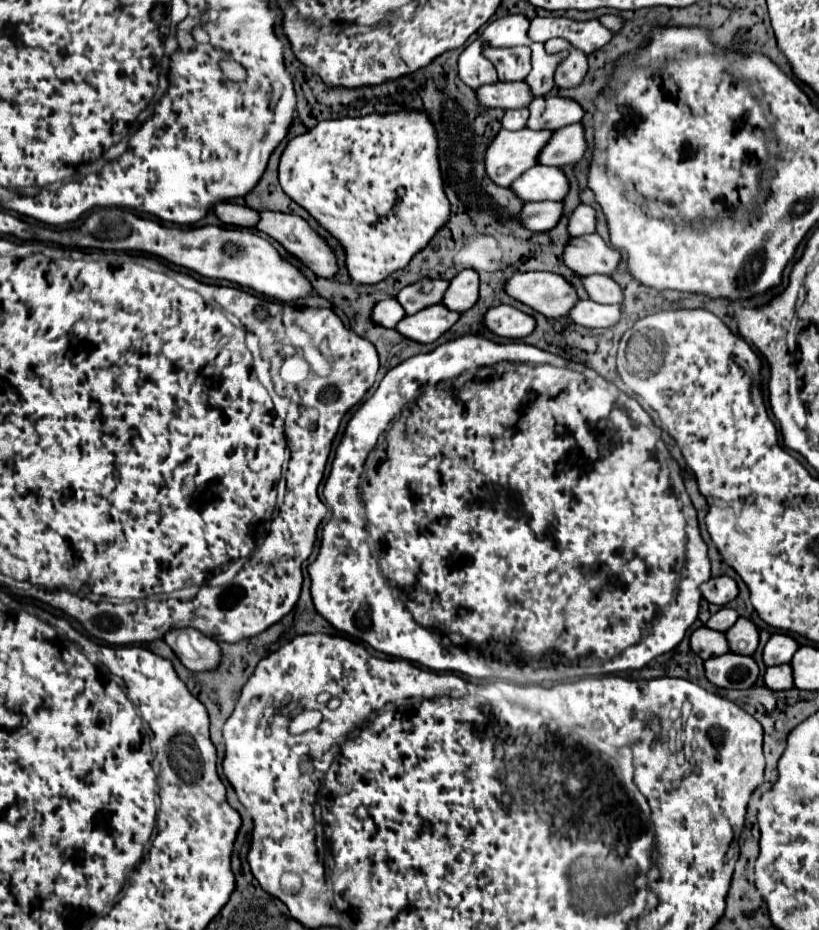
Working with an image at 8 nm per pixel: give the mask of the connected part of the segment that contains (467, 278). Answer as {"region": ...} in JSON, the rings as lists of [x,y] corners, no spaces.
{"region":[[[464,269],[450,281],[450,287],[442,303],[448,305],[448,309],[452,311],[464,313],[470,307],[474,307],[478,295],[480,295],[480,275],[474,269]]]}

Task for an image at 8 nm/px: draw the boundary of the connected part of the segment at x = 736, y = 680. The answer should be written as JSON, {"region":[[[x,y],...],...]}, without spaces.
{"region":[[[726,653],[704,661],[706,677],[710,683],[726,689],[748,689],[756,683],[760,669],[754,657]]]}

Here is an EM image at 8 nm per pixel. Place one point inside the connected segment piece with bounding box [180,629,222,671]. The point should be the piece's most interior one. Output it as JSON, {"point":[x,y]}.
{"point":[210,653]}

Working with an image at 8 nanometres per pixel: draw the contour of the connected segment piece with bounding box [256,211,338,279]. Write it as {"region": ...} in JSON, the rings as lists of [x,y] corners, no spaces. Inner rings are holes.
{"region":[[[262,211],[260,213],[260,221],[256,225],[258,231],[264,231],[266,235],[270,235],[272,239],[276,239],[278,243],[282,243],[288,253],[296,255],[298,259],[304,261],[306,267],[310,267],[316,275],[332,279],[338,273],[338,261],[336,261],[336,253],[334,249],[328,245],[328,241],[324,237],[318,235],[316,229],[310,227],[310,223],[298,215],[288,215],[288,213],[276,213],[276,211]]]}

